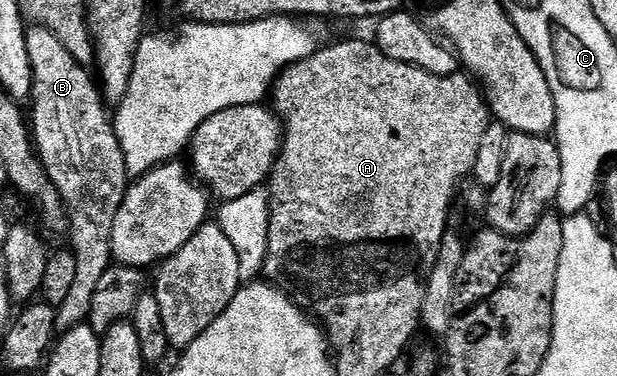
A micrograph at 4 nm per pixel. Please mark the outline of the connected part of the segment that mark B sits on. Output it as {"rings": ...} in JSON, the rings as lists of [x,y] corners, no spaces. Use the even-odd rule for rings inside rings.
{"rings":[[[31,26],[27,30],[27,47],[29,48],[29,64],[33,68],[33,88],[29,99],[29,125],[33,131],[35,139],[35,149],[39,152],[39,160],[43,167],[49,172],[49,176],[53,180],[53,184],[57,188],[57,192],[61,192],[63,202],[67,205],[67,216],[69,219],[69,249],[75,255],[77,260],[77,277],[73,280],[73,288],[69,288],[69,296],[65,296],[65,300],[61,300],[61,304],[57,308],[57,326],[60,331],[71,330],[74,326],[81,326],[86,323],[89,316],[89,308],[93,308],[93,292],[100,282],[101,276],[105,276],[105,272],[113,265],[111,256],[111,241],[113,240],[113,220],[117,220],[117,212],[123,203],[123,197],[127,195],[127,187],[129,185],[129,175],[127,165],[125,164],[125,156],[121,152],[121,144],[115,135],[112,115],[107,114],[108,107],[105,105],[105,99],[101,93],[100,87],[97,85],[96,79],[87,75],[88,69],[80,65],[77,60],[73,60],[73,56],[69,56],[65,46],[61,44],[61,40],[57,40],[57,36],[53,36],[51,32],[40,26]]]}

